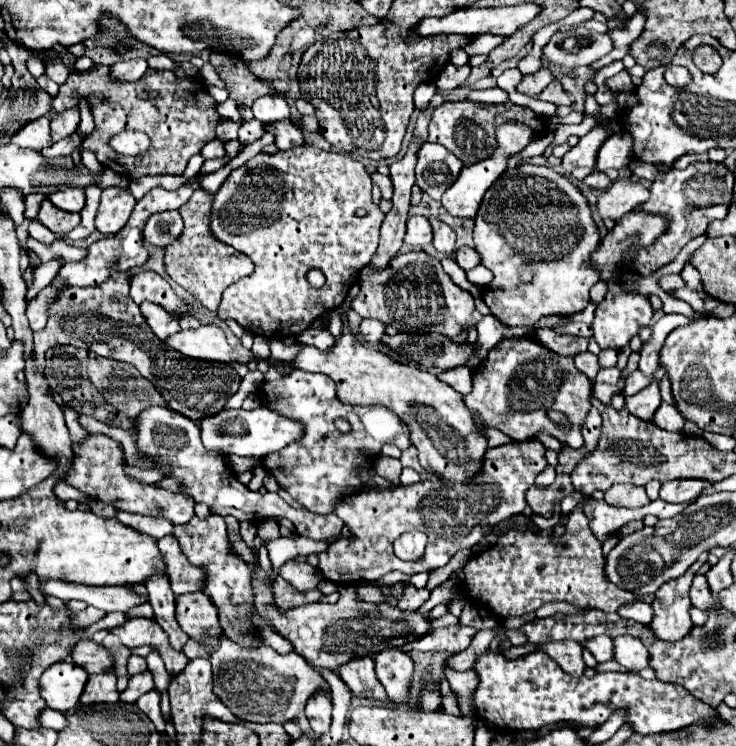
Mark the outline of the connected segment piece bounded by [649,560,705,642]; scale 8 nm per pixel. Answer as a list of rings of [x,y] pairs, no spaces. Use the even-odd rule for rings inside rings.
[[[705,560],[695,562],[681,578],[669,580],[665,582],[665,586],[657,590],[655,600],[651,602],[653,622],[649,626],[659,640],[667,642],[681,640],[693,628],[693,622],[689,618],[689,608],[691,608],[689,586],[703,562]]]

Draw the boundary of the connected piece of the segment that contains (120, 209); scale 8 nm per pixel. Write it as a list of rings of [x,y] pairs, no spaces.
[[[119,186],[105,188],[101,192],[101,204],[95,218],[97,230],[103,234],[117,234],[127,224],[133,206],[135,200],[129,190],[121,190]]]

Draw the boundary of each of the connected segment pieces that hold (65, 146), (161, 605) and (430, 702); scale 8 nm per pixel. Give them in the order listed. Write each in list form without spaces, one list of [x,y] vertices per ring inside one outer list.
[[[75,132],[73,136],[65,138],[65,140],[61,140],[61,142],[55,142],[53,146],[49,146],[49,148],[41,150],[41,154],[45,154],[45,158],[47,158],[47,160],[59,158],[59,156],[69,156],[69,154],[79,146],[79,142],[81,142],[81,138],[79,138],[79,134]]]
[[[149,578],[149,582],[145,582],[145,586],[149,592],[149,602],[155,610],[155,622],[169,634],[171,646],[175,650],[183,650],[189,636],[177,626],[175,596],[169,588],[169,580],[167,578]]]
[[[437,692],[425,694],[423,700],[421,700],[421,708],[423,710],[439,710],[441,708],[441,696]]]

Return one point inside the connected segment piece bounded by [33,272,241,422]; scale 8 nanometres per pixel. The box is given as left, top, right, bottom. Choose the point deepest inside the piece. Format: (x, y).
(109, 323)

